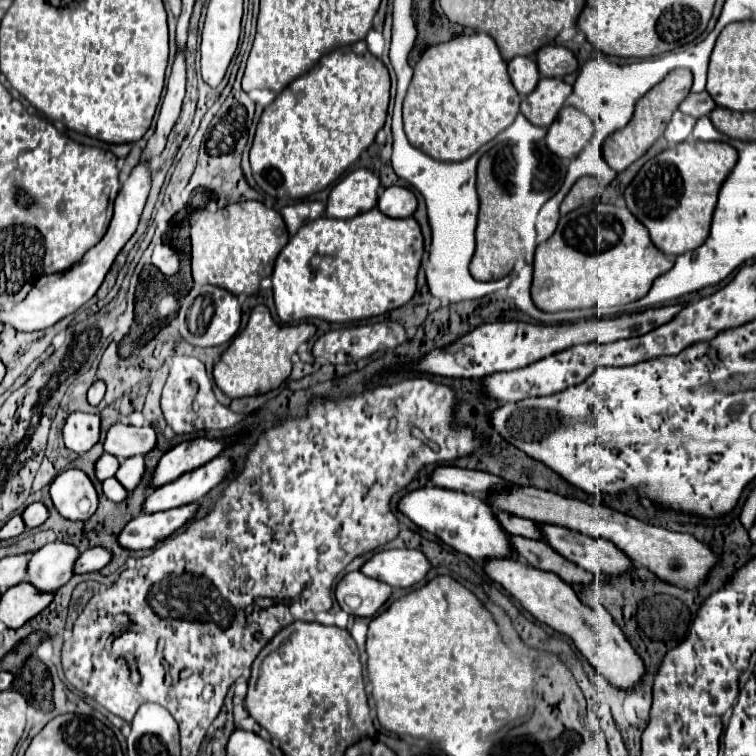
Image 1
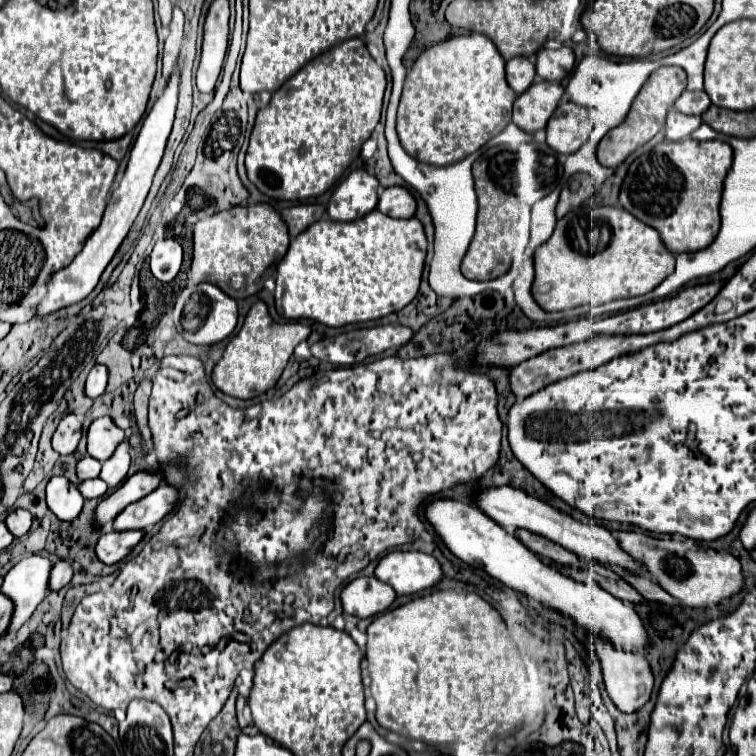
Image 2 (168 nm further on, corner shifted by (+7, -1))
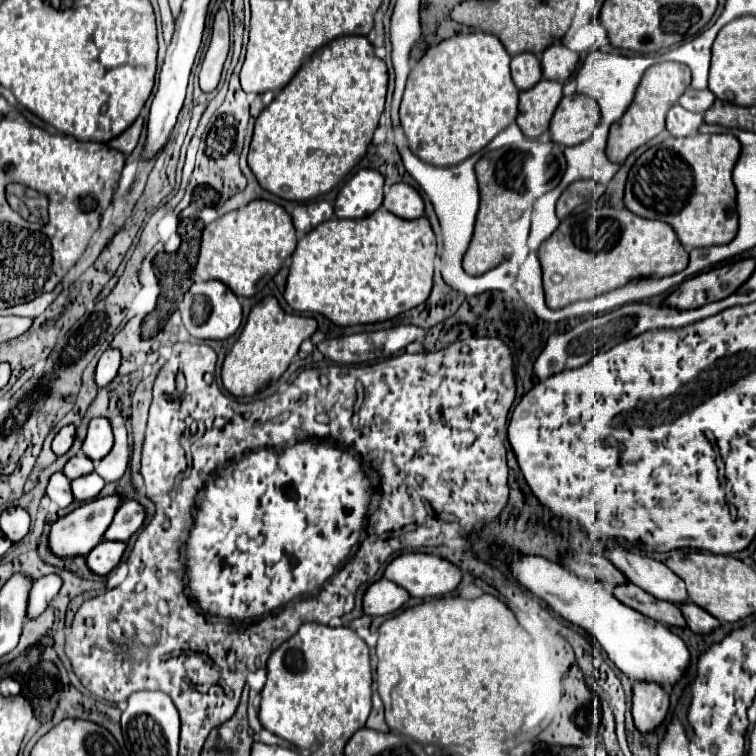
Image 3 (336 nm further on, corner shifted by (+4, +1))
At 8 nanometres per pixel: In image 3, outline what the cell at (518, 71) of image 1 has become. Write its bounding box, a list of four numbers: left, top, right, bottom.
[511,53,543,91]

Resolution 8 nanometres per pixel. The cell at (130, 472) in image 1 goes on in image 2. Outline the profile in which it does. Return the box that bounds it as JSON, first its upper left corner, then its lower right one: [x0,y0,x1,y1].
[100,441,130,489]

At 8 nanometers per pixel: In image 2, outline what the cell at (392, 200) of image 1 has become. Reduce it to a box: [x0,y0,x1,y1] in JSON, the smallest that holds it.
[378,187,416,219]

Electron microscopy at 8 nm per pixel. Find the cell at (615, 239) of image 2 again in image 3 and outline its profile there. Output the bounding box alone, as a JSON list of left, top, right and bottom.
[539,209,689,309]

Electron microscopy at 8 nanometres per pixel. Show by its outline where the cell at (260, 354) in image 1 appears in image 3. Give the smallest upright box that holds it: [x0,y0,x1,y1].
[221,297,317,397]

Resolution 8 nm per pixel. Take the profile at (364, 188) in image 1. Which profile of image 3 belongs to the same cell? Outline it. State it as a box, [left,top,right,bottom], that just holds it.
[335,169,383,219]

